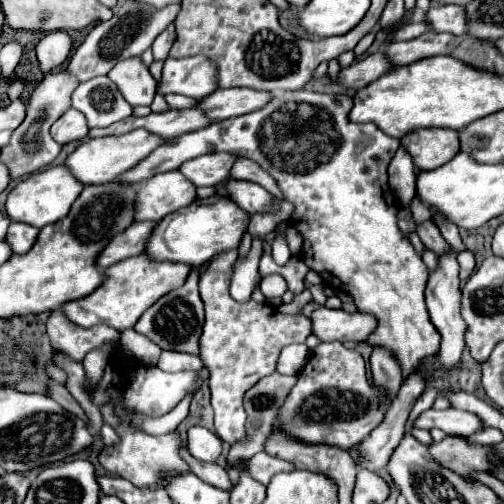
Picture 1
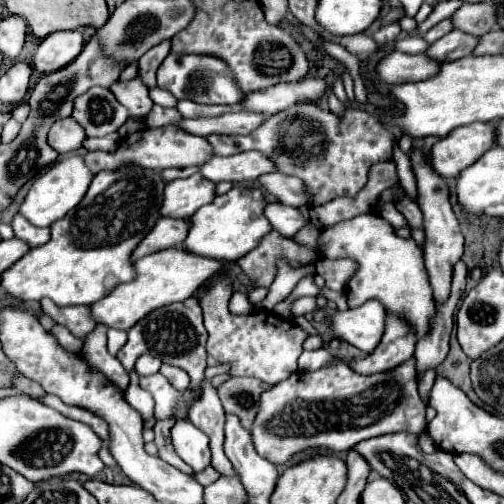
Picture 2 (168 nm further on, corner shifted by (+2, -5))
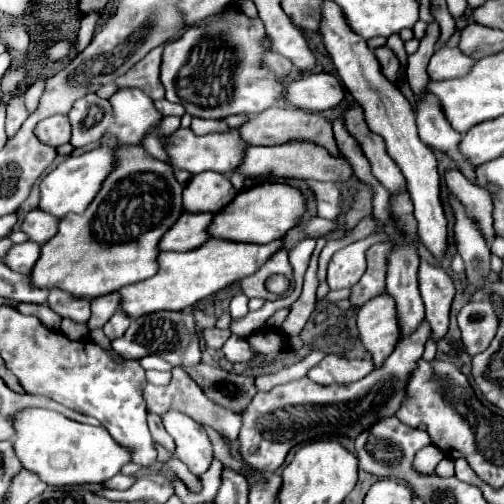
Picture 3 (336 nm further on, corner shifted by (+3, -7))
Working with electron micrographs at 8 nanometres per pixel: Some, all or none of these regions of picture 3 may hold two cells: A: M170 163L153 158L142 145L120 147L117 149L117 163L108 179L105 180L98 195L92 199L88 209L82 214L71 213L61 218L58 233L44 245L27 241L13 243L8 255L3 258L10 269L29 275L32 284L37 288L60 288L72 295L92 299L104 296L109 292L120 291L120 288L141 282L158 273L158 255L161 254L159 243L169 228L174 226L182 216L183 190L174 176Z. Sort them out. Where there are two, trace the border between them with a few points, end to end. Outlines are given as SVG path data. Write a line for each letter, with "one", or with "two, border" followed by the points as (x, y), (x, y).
A: two, border (42, 245), (39, 257), (29, 274)

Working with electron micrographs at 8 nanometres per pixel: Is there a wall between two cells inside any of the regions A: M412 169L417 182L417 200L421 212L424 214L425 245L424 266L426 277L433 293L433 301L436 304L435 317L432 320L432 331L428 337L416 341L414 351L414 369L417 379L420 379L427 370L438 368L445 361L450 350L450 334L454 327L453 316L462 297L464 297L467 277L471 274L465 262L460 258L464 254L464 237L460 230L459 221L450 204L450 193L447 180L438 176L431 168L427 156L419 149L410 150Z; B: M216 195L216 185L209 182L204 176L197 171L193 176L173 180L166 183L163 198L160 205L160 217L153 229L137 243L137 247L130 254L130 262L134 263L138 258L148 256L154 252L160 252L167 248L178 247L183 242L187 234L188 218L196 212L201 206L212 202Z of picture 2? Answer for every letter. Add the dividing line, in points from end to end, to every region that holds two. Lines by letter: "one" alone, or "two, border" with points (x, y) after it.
A: two, border (459, 258), (452, 266), (449, 295), (445, 301), (436, 306)
B: two, border (160, 217), (174, 218), (187, 219)

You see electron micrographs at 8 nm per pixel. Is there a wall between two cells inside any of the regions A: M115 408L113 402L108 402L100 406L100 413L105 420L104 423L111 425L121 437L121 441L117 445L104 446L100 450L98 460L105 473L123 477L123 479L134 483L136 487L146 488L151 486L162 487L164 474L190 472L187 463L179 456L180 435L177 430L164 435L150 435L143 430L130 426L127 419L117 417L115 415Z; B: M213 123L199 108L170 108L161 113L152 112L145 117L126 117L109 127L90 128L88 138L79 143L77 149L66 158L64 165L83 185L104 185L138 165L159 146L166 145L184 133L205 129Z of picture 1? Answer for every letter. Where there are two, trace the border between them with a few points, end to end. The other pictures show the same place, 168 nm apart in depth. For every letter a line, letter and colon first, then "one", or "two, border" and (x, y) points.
A: one
B: two, border (88, 138), (117, 135), (128, 132), (133, 128), (143, 127), (169, 140)

